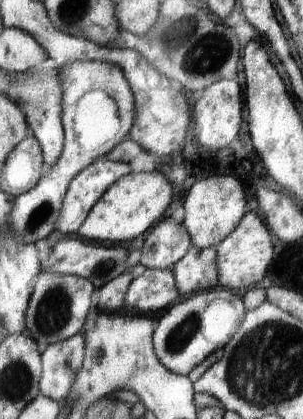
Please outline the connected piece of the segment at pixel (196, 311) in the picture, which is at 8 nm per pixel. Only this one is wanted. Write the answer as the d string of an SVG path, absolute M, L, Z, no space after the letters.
M217 287L197 292L180 300L158 317L158 327L152 333L153 347L156 347L158 358L169 371L188 376L195 366L234 337L242 325L243 313L243 301L229 288Z

